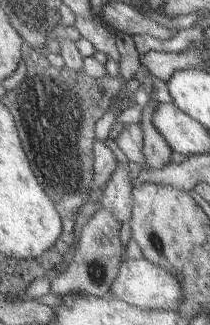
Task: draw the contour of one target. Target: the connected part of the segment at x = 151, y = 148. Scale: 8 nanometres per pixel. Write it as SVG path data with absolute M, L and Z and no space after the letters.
M151 96L151 101L148 106L142 109L140 115L140 129L143 134L143 153L147 163L151 168L164 168L172 163L171 151L172 147L167 143L167 140L157 131L156 125L153 123L153 114L157 111L157 106L160 103L156 101L154 96Z

